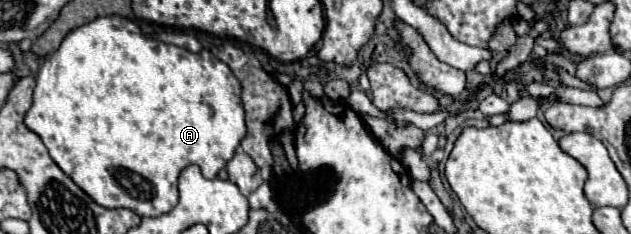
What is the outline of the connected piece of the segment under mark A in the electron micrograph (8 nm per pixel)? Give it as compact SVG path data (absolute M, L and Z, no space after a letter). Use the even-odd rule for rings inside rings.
M103 16L95 18L89 24L83 24L81 28L75 28L65 36L59 50L55 50L51 56L45 58L43 66L37 74L37 86L33 92L33 104L25 114L25 126L33 130L43 144L49 150L49 156L55 160L55 164L83 190L87 192L99 206L103 208L129 208L137 212L143 218L155 218L161 214L167 214L177 204L177 180L183 168L189 164L197 164L201 168L201 174L205 178L215 178L221 168L227 166L227 162L233 158L235 148L239 146L241 138L245 136L245 110L241 104L241 84L233 76L231 68L209 54L193 54L189 50L183 50L179 46L163 44L157 40L149 40L141 34L139 26L123 16Z

